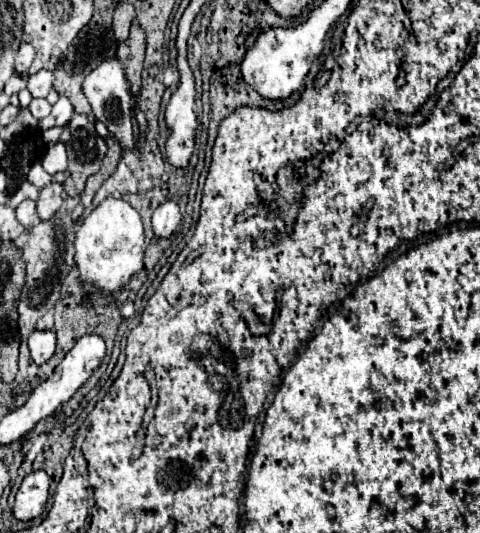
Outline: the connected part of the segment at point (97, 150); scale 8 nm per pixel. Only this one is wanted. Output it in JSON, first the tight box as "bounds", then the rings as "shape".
{"bounds":[64,124,106,196],"shape":[[[88,124],[72,132],[72,138],[66,142],[68,152],[68,170],[64,180],[64,192],[68,196],[80,196],[84,192],[86,180],[102,168],[106,156],[106,142],[96,134],[94,126]]]}

